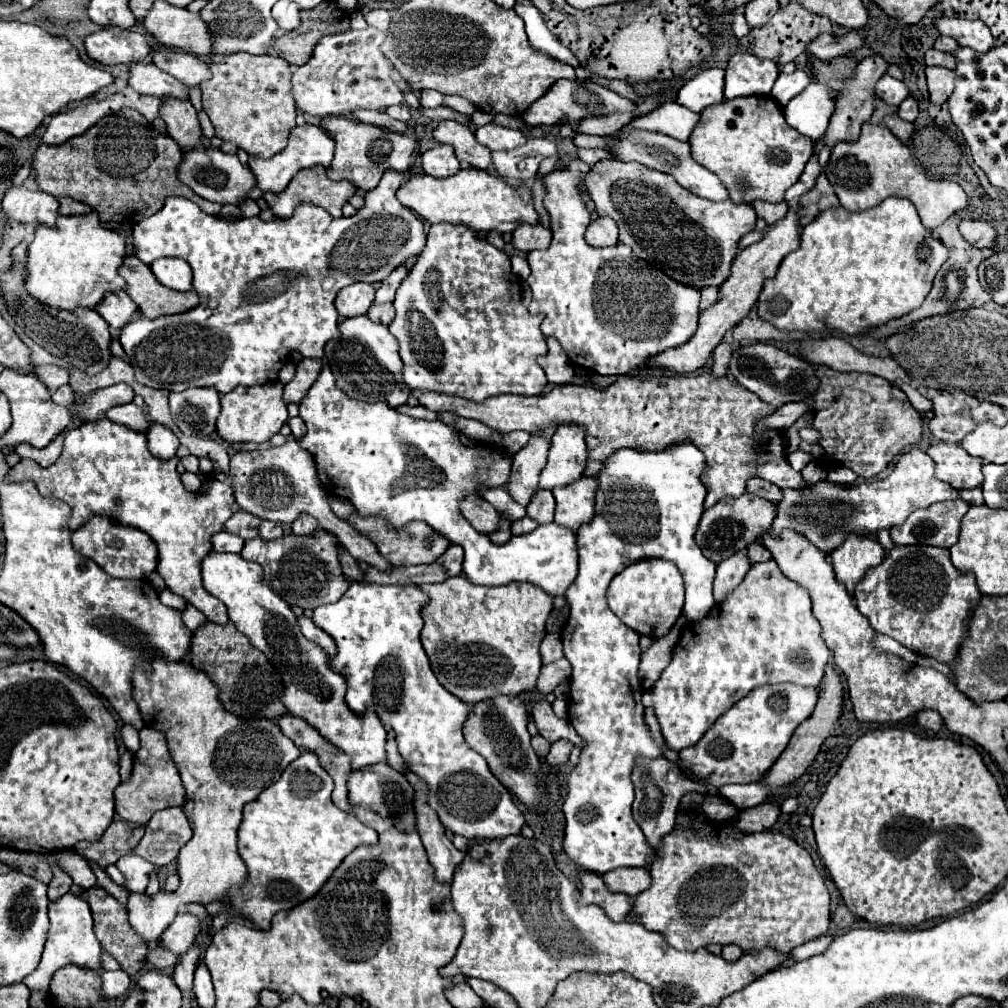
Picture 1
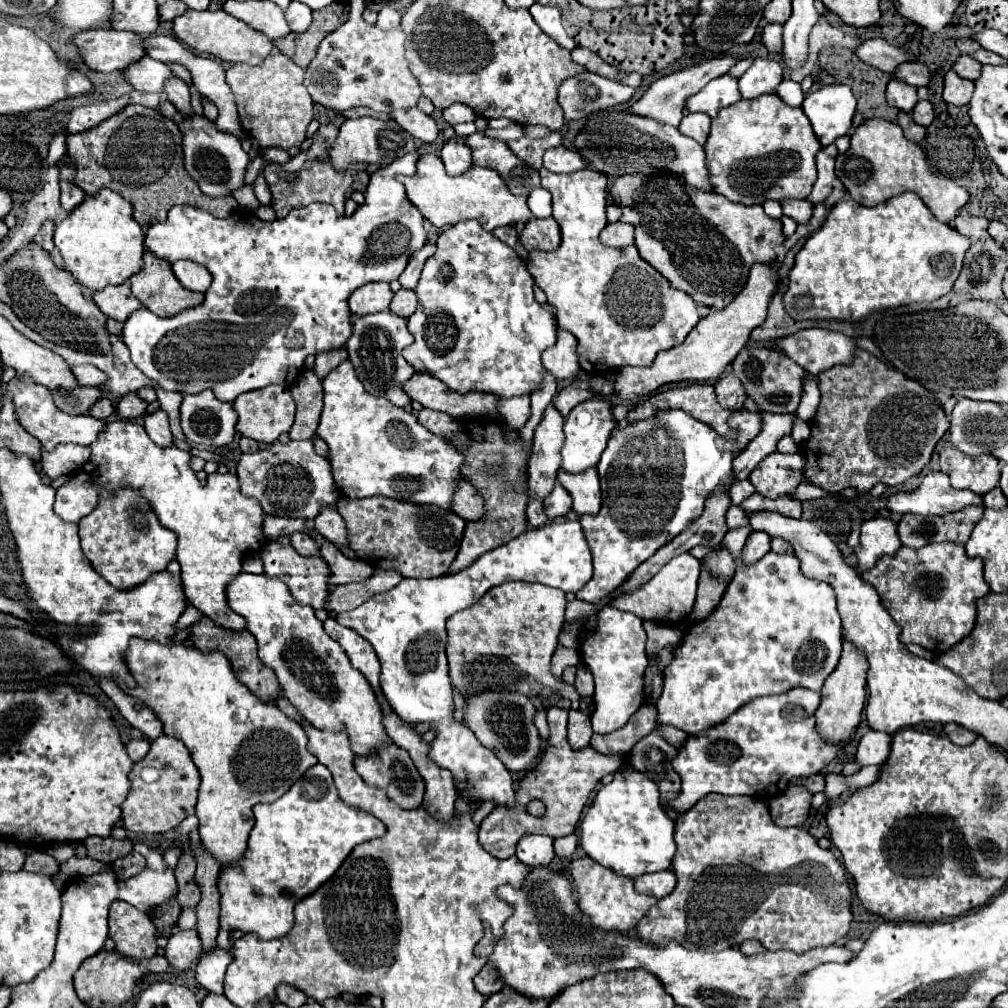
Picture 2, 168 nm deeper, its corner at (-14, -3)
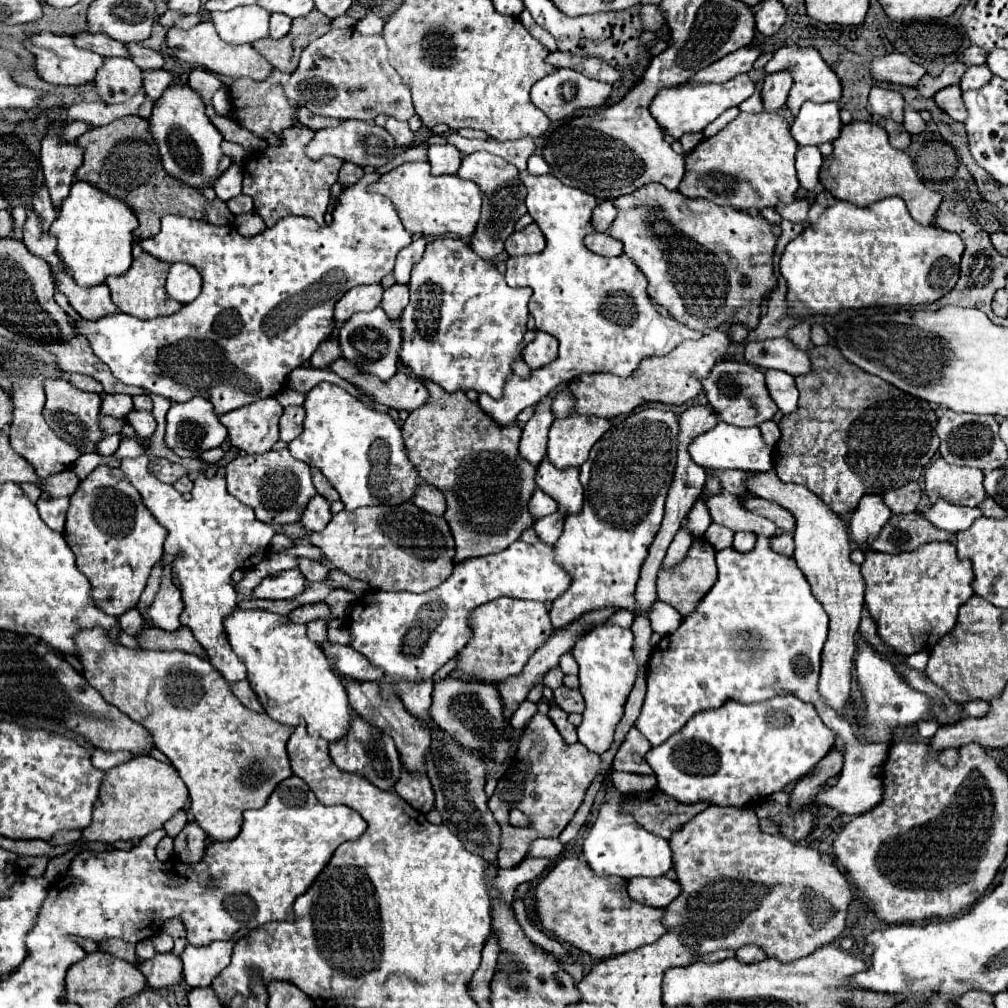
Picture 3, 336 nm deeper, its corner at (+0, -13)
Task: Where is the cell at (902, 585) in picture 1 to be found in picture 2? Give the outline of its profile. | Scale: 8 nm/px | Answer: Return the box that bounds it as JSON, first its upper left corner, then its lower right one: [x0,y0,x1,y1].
[861,542,991,656]

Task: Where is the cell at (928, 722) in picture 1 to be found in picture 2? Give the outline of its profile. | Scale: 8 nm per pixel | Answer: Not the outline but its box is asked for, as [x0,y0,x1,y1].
[945,724,977,746]

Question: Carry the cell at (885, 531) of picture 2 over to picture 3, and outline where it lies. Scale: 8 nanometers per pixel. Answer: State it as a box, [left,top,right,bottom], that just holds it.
[849,494,891,546]

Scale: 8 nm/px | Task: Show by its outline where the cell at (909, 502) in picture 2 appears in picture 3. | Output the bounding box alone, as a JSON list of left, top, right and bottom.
[923,500,983,534]

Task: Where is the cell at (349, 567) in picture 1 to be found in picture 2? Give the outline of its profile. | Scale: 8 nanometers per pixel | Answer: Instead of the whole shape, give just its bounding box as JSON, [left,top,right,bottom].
[315,506,349,548]

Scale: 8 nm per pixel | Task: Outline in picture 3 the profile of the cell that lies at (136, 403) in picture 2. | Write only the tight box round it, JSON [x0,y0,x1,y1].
[101,394,133,418]

